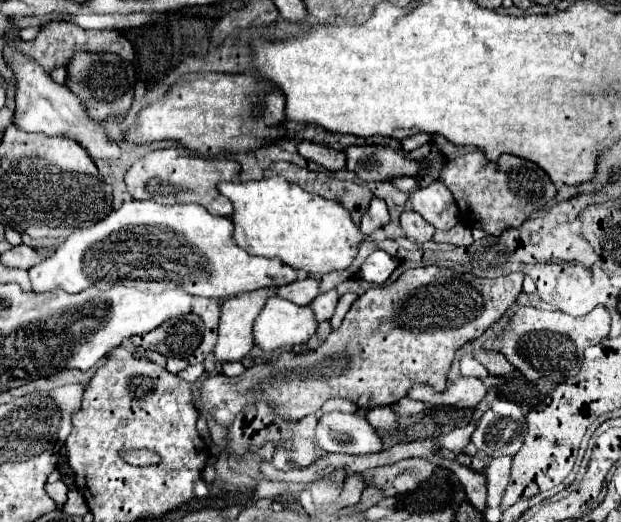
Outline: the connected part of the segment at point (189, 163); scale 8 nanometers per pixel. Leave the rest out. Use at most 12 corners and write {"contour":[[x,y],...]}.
{"contour":[[149,151],[125,173],[135,199],[199,201],[229,217],[217,191],[239,163]]}

